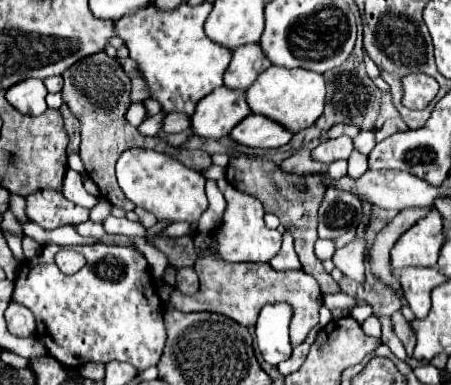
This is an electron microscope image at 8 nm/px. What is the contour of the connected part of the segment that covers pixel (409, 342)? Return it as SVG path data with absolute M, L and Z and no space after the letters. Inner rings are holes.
M400 310L394 312L392 322L394 322L394 332L396 332L396 336L402 340L404 348L406 348L406 352L408 352L408 356L410 356L412 350L414 350L414 346L416 346L416 336L414 336L414 332L412 332L412 328L410 328L410 322L402 316Z

